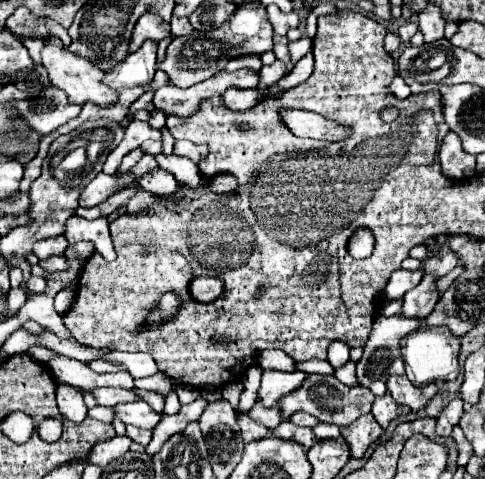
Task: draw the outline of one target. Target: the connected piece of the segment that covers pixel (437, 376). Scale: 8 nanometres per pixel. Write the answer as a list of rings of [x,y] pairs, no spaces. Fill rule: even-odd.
[[[420,328],[416,332],[410,332],[400,342],[402,356],[406,364],[406,376],[414,386],[426,386],[432,382],[448,382],[456,380],[460,366],[458,366],[458,350],[460,350],[460,338],[454,338],[444,328]]]

